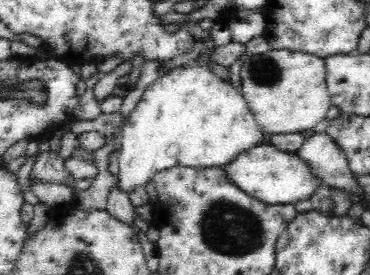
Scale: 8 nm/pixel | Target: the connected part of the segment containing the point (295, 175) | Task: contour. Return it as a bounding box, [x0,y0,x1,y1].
[224,145,319,205]

